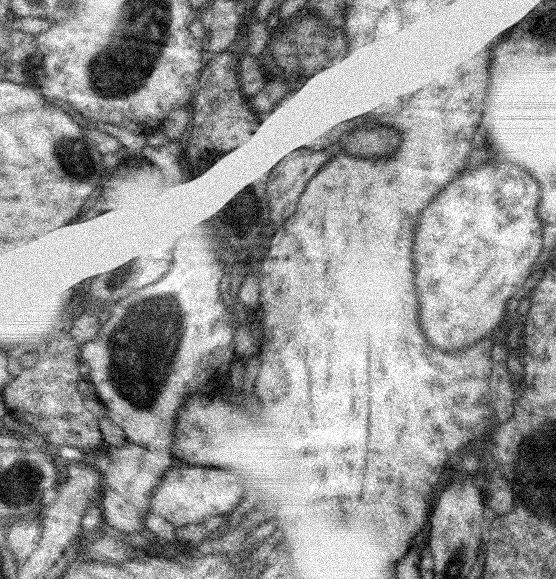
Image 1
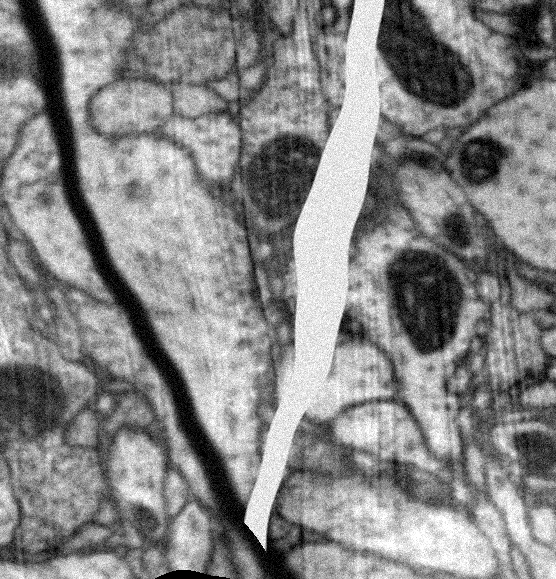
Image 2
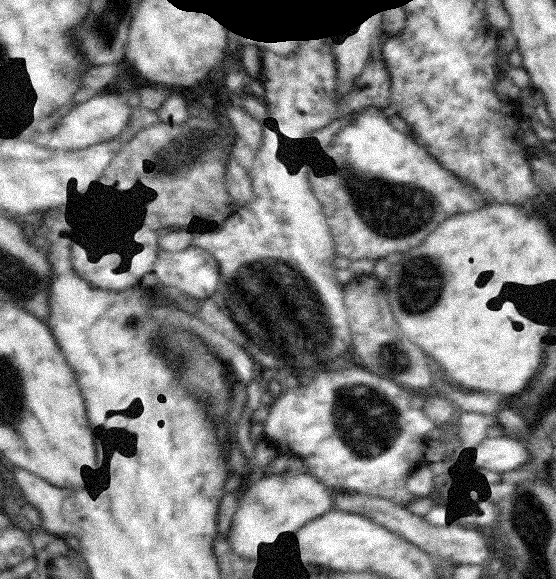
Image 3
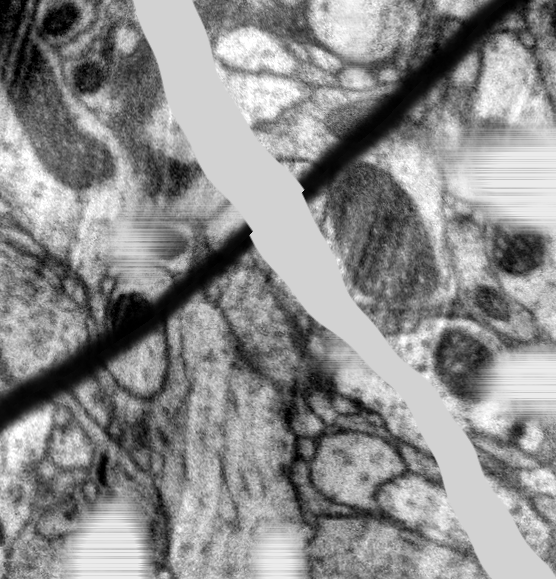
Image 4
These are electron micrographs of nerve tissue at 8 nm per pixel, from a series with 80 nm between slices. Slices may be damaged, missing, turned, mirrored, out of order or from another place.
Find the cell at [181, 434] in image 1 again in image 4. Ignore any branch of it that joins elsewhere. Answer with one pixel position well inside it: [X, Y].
[350, 463]

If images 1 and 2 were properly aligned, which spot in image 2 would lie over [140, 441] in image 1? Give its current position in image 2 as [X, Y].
[425, 383]

